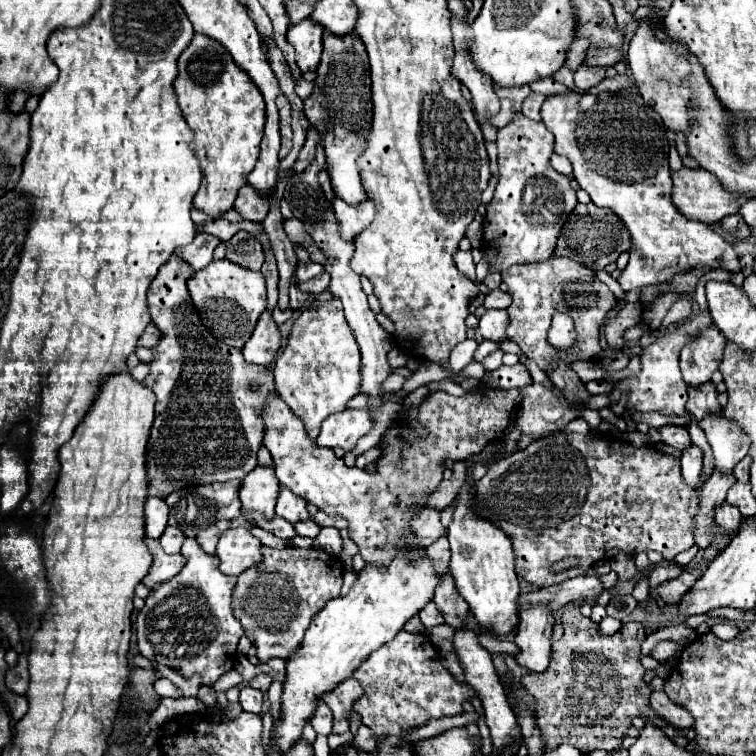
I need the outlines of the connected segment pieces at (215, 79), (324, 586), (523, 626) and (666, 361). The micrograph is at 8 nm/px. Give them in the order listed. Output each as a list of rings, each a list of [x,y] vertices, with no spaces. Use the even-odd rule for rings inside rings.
[[[195,34],[193,42],[177,58],[177,64],[179,74],[173,88],[183,118],[193,130],[193,150],[203,170],[201,188],[193,204],[209,216],[221,216],[233,208],[237,190],[247,184],[247,176],[257,162],[265,124],[265,102],[245,70],[241,70],[225,46],[213,42],[213,38]]]
[[[263,546],[261,552],[265,556],[263,562],[245,570],[237,578],[237,586],[233,590],[233,612],[235,612],[235,618],[241,622],[245,636],[257,648],[259,662],[267,662],[271,658],[283,658],[285,660],[299,646],[313,616],[329,600],[339,596],[341,584],[343,584],[343,568],[341,568],[341,564],[337,564],[337,560],[333,560],[333,556],[327,556],[315,548],[303,550],[303,548],[287,546],[283,550],[277,550],[277,548]]]
[[[531,606],[519,614],[519,628],[515,634],[515,644],[519,654],[513,658],[525,666],[529,672],[545,672],[551,660],[551,634],[553,634],[553,614],[545,606]]]
[[[697,312],[693,318],[687,318],[687,322],[681,324],[675,332],[667,332],[661,340],[657,340],[655,344],[645,348],[641,352],[641,374],[637,378],[621,380],[617,384],[617,388],[621,392],[629,394],[627,406],[631,406],[633,410],[641,410],[641,412],[655,410],[659,414],[677,414],[677,416],[685,414],[687,412],[685,410],[687,386],[685,386],[685,380],[681,376],[681,370],[679,370],[679,352],[689,342],[689,338],[699,334],[709,324],[711,324],[711,316]]]

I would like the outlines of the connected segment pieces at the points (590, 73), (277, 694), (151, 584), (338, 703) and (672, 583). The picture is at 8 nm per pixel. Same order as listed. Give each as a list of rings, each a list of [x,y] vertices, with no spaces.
[[[579,68],[575,72],[575,86],[583,92],[591,90],[593,86],[597,86],[601,80],[605,78],[605,68]]]
[[[273,682],[271,686],[269,686],[269,692],[267,692],[267,696],[269,696],[269,702],[271,702],[271,712],[273,712],[273,720],[277,720],[277,716],[281,714],[281,708],[279,708],[279,704],[281,704],[281,682]]]
[[[147,538],[145,542],[147,542],[149,552],[153,554],[153,564],[151,564],[149,574],[143,578],[143,584],[153,590],[157,584],[161,584],[161,582],[173,578],[175,574],[179,574],[181,568],[185,566],[185,558],[181,554],[173,554],[173,556],[165,554],[159,540],[149,540]]]
[[[347,678],[341,682],[331,694],[323,696],[323,702],[333,712],[333,732],[345,734],[349,730],[349,716],[353,712],[353,704],[361,698],[363,688],[355,678]]]
[[[683,572],[679,578],[673,578],[669,582],[663,582],[661,586],[653,588],[649,594],[661,598],[665,604],[677,604],[681,596],[695,584],[695,576],[691,572]]]

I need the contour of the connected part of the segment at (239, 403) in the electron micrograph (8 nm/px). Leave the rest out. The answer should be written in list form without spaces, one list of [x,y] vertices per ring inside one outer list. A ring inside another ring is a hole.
[[[173,254],[159,274],[151,282],[147,292],[147,306],[151,322],[161,330],[161,340],[157,352],[149,362],[149,374],[143,380],[149,390],[155,392],[155,422],[151,428],[147,444],[147,474],[149,474],[149,496],[167,498],[171,492],[195,484],[213,484],[213,482],[231,482],[243,480],[257,466],[257,450],[263,444],[263,422],[261,406],[269,398],[269,390],[275,388],[273,372],[267,366],[247,364],[241,350],[231,348],[209,334],[203,326],[193,300],[189,298],[187,280],[193,276],[189,266]],[[249,382],[257,382],[257,390],[249,390]]]

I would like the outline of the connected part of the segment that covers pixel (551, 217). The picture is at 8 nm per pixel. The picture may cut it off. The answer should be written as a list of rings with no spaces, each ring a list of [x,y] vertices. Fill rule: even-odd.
[[[521,112],[515,114],[513,122],[499,130],[497,148],[499,148],[499,184],[495,188],[493,200],[487,204],[487,222],[483,224],[485,244],[481,246],[483,256],[489,264],[489,272],[507,270],[513,264],[549,260],[567,216],[577,206],[577,196],[569,184],[569,178],[555,172],[553,166],[549,164],[549,156],[553,154],[553,134],[541,122],[533,122],[525,118]]]

